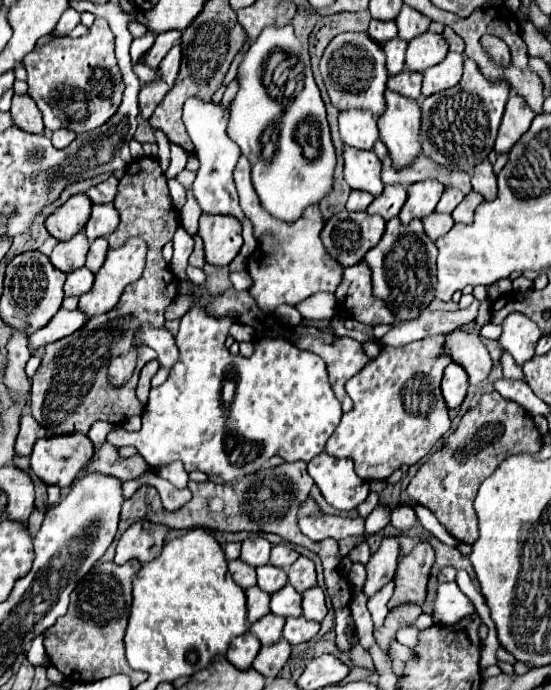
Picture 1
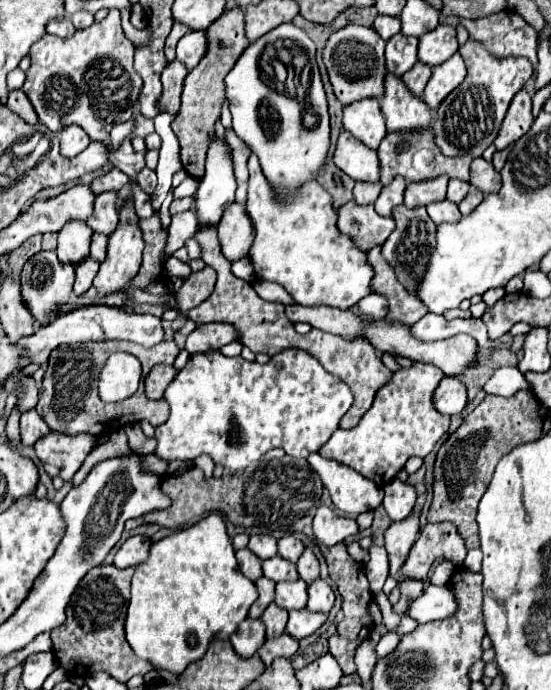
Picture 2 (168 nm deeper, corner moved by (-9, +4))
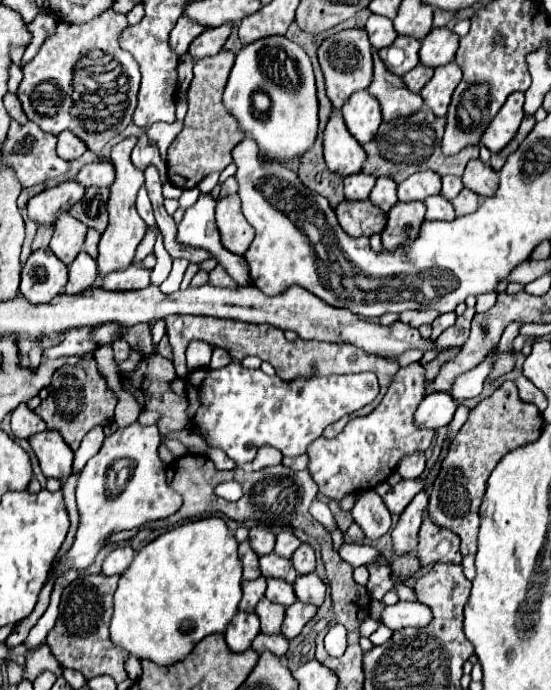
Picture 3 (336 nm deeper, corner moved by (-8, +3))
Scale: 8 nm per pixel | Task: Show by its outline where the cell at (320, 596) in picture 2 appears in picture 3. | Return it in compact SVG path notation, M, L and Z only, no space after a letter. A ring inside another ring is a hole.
M309 573L309 575L299 575L297 581L293 583L295 587L295 595L301 603L311 603L311 605L321 605L325 599L325 585L323 581L317 577L317 573Z

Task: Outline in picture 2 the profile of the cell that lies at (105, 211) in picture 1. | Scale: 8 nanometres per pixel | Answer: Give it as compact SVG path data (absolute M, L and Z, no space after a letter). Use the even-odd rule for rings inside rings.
M118 192L98 194L94 200L94 212L86 220L86 224L100 234L112 234L118 226L118 210L116 210Z

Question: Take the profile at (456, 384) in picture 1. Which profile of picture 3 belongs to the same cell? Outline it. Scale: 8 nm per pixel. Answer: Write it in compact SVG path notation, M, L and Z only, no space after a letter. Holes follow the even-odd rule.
M429 393L415 411L415 421L419 427L431 427L439 429L443 425L449 425L453 415L457 411L457 401L451 397L451 393Z

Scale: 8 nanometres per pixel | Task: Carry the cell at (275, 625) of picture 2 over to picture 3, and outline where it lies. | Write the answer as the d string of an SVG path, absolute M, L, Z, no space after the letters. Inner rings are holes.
M261 599L259 607L255 609L257 617L261 619L261 631L267 635L275 635L281 631L283 619L285 619L285 607L271 603L269 599Z

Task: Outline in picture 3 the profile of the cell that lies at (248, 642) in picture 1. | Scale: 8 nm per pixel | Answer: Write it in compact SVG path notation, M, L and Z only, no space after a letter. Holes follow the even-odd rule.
M239 611L233 621L229 623L225 631L225 641L231 651L243 653L251 647L253 639L261 633L259 629L259 617L255 613L243 613Z

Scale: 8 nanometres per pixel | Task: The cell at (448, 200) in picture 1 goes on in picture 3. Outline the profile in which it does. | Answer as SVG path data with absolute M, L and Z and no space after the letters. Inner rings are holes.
M453 175L443 177L443 191L441 191L441 195L443 195L445 199L453 201L453 199L455 199L455 197L461 193L461 189L463 189L461 177L453 177Z

